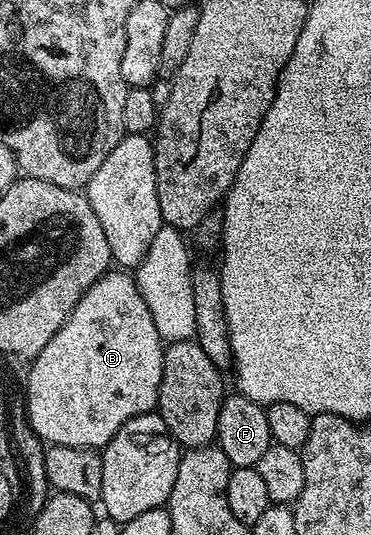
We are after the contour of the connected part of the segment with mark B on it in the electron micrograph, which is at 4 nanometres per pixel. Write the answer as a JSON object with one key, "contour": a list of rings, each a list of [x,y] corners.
{"contour":[[[111,269],[107,271],[106,274],[101,275],[101,277],[87,289],[84,293],[84,297],[80,297],[76,309],[72,309],[68,321],[64,321],[64,325],[56,333],[56,337],[52,337],[52,341],[48,341],[48,345],[44,345],[44,349],[40,349],[40,353],[34,356],[31,362],[30,376],[27,377],[26,385],[26,407],[31,428],[38,434],[41,440],[50,445],[59,443],[60,445],[88,447],[91,449],[101,449],[105,447],[106,443],[112,441],[112,437],[116,437],[116,433],[129,419],[137,415],[151,414],[151,412],[157,408],[160,377],[162,376],[163,350],[164,340],[160,337],[160,333],[156,329],[156,321],[152,321],[150,304],[144,301],[144,297],[140,293],[137,278],[122,269]]]}

